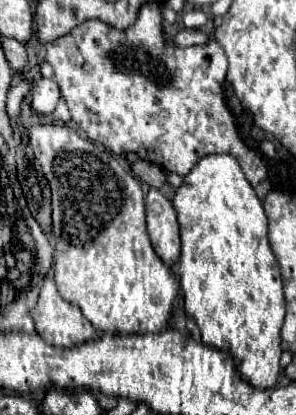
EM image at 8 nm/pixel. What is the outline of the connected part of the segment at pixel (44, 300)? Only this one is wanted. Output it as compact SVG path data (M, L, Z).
M54 269L45 277L37 305L31 311L37 333L55 347L71 347L95 337L95 327L83 317L81 309L59 297L55 287Z

